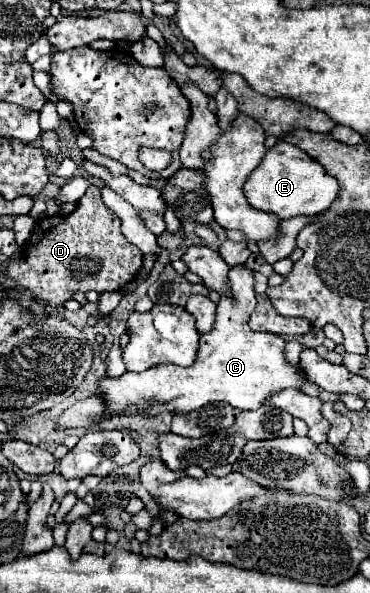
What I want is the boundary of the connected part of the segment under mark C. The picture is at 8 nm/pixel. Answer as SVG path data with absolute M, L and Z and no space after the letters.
M235 266L229 270L229 282L233 298L221 296L213 330L201 336L193 366L159 364L141 374L125 372L119 378L101 378L97 388L107 406L103 418L125 414L151 418L163 412L187 414L215 402L227 402L235 410L257 410L273 392L301 386L305 376L297 366L285 362L285 340L277 334L253 332L247 324L255 310L253 272L247 266Z

